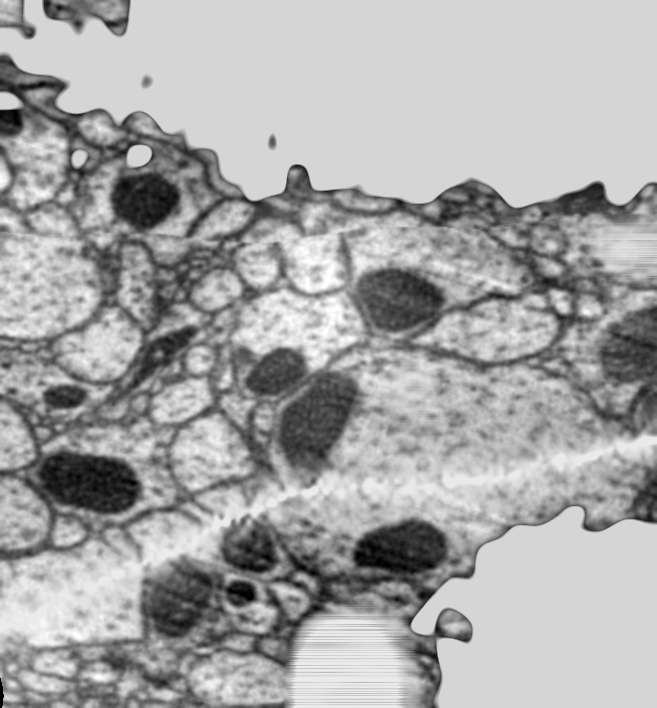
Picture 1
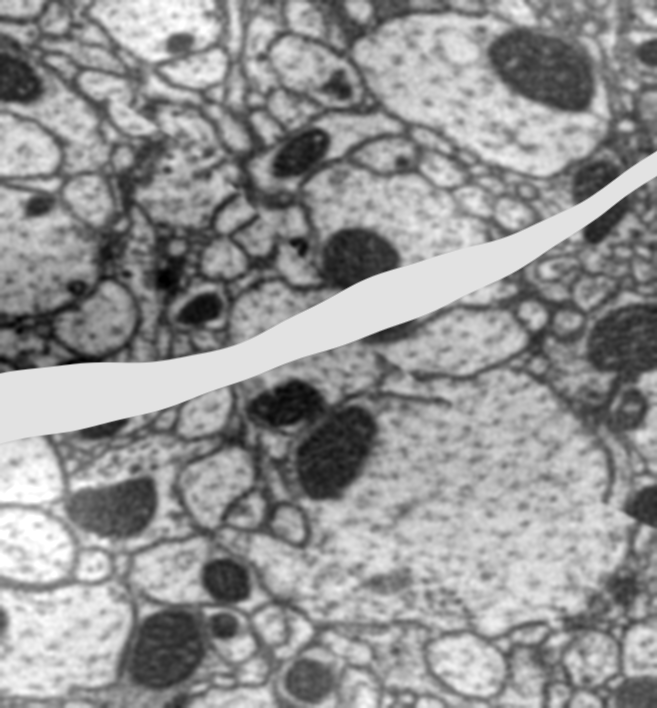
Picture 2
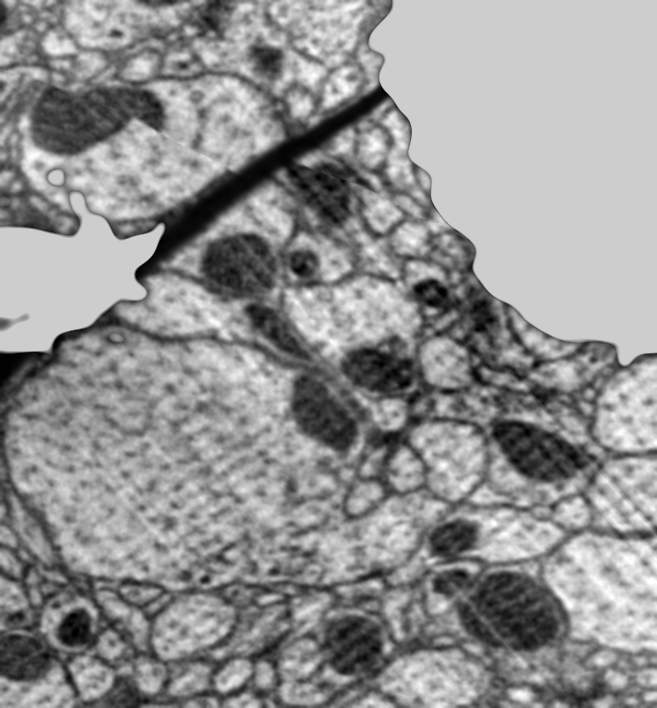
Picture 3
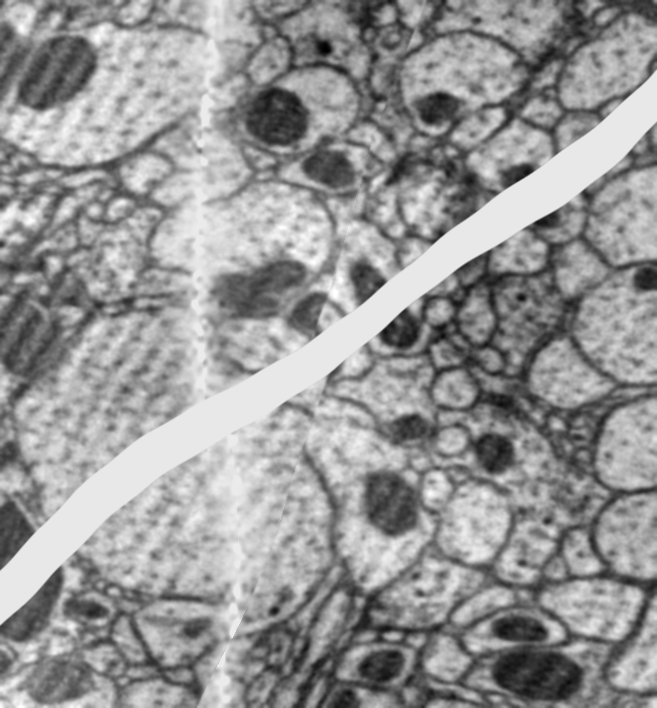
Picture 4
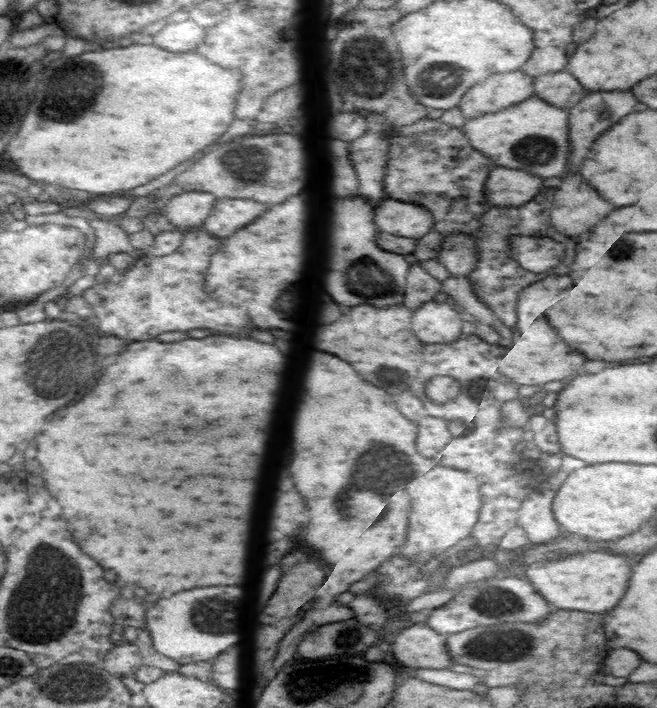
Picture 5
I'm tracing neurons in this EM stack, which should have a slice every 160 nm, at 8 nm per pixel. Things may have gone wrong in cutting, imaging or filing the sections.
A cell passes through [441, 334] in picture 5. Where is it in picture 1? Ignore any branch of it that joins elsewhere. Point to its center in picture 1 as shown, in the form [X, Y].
[192, 396]

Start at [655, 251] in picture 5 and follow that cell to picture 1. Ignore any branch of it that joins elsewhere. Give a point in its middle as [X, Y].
[20, 274]

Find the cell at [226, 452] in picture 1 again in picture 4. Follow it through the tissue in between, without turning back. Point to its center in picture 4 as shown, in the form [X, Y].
[472, 525]

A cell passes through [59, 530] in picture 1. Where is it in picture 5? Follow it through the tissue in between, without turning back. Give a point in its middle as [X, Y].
[534, 517]

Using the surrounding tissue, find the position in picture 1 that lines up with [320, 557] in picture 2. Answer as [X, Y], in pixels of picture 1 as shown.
[327, 525]

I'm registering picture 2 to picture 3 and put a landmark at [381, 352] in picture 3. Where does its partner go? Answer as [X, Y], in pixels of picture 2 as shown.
[277, 393]

